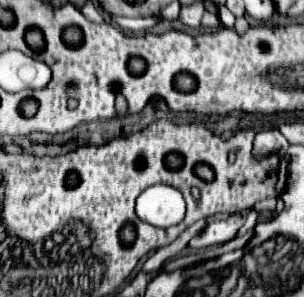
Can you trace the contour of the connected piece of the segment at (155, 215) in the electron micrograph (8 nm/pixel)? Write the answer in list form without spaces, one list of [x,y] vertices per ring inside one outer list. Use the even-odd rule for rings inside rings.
[[[152,185],[136,199],[136,215],[160,229],[178,225],[186,215],[186,203],[178,189],[170,185]]]

